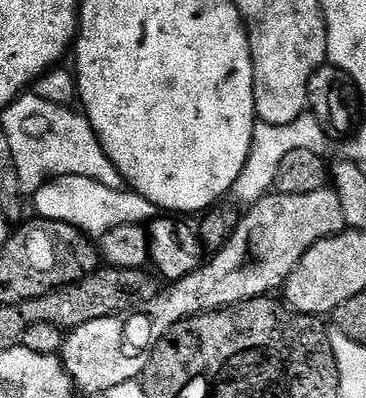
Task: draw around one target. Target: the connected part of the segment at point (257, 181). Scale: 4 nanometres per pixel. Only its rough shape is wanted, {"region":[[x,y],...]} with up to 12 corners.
{"region":[[312,113],[282,126],[255,122],[233,202],[260,202],[285,154],[325,156],[328,136]]}

